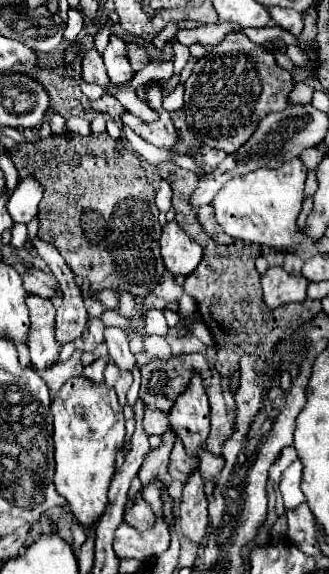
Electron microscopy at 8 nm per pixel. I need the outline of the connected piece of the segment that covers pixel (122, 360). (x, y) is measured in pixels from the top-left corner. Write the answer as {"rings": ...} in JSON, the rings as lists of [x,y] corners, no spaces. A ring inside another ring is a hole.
{"rings":[[[107,328],[105,342],[109,346],[111,362],[115,362],[115,366],[119,366],[125,372],[133,372],[133,368],[137,366],[137,358],[129,350],[129,342],[127,342],[125,332],[121,328]]]}

